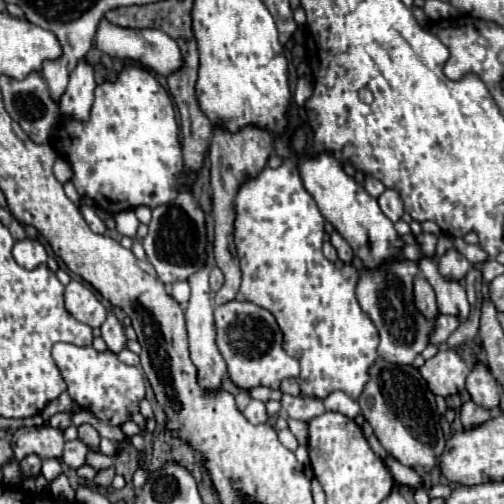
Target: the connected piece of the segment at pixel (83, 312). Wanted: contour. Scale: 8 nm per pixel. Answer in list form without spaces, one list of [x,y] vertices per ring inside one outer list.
[[[70,280],[64,292],[66,310],[80,322],[88,326],[100,326],[106,320],[106,308],[96,298],[96,294],[78,280]]]

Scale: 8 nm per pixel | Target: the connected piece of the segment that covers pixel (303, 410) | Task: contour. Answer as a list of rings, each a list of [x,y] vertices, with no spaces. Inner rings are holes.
[[[284,394],[280,402],[282,402],[284,412],[290,418],[302,420],[302,422],[306,422],[306,420],[310,420],[310,418],[320,416],[320,414],[326,412],[320,398],[310,398],[310,396],[304,396],[304,394],[300,394],[300,396],[288,396],[288,394]]]

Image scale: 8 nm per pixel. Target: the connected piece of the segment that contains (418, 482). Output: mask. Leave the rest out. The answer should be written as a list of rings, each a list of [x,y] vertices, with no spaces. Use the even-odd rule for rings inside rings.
[[[388,456],[388,458],[384,460],[384,464],[386,464],[386,468],[390,470],[390,474],[392,474],[392,478],[394,478],[396,482],[408,484],[408,486],[412,486],[412,488],[424,488],[424,480],[418,476],[416,470],[400,464],[400,462],[398,462],[396,458],[392,458],[392,456]]]

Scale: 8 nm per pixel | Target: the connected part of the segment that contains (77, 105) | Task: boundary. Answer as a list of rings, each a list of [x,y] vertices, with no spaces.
[[[80,60],[76,68],[70,72],[68,88],[64,96],[60,96],[58,106],[62,116],[72,116],[76,120],[86,120],[90,114],[90,106],[94,100],[94,68],[86,60]]]

